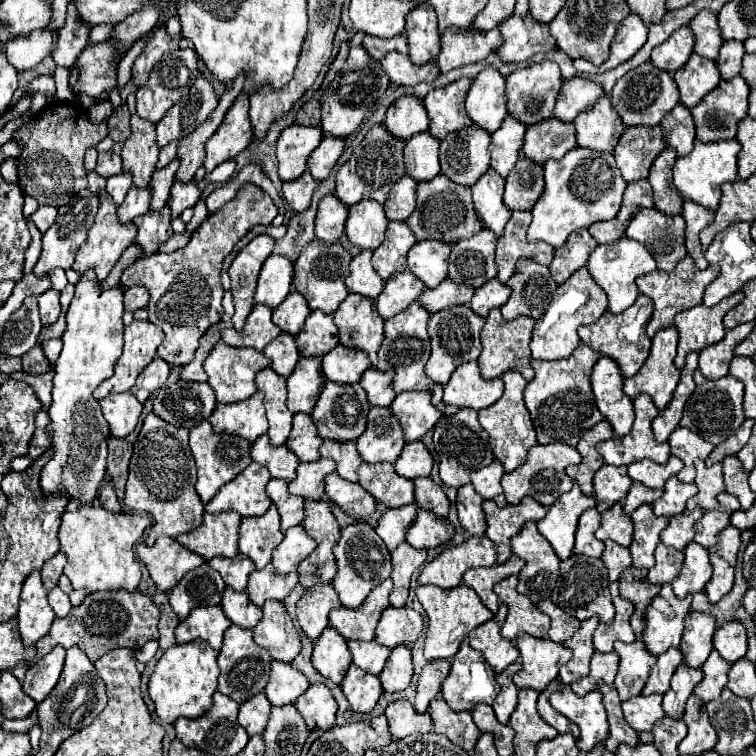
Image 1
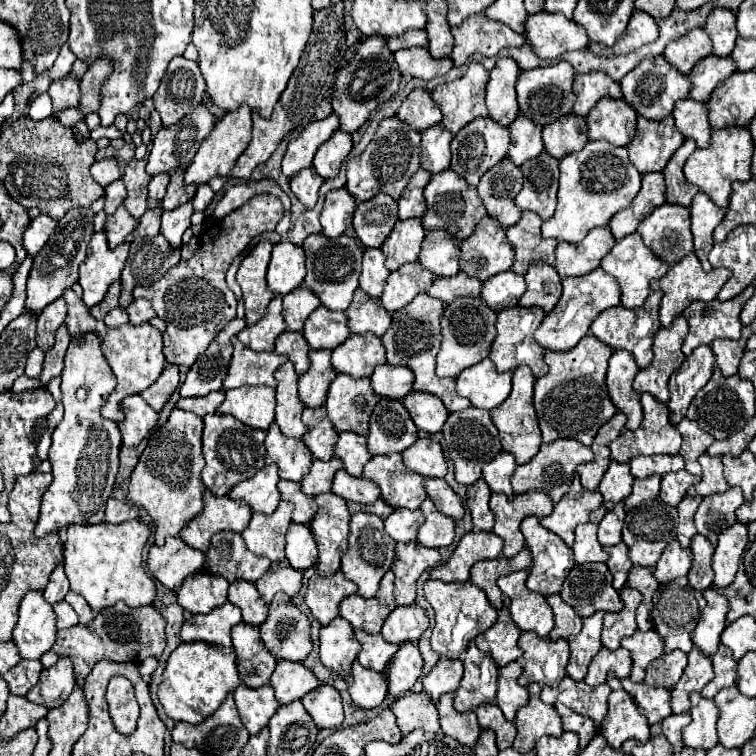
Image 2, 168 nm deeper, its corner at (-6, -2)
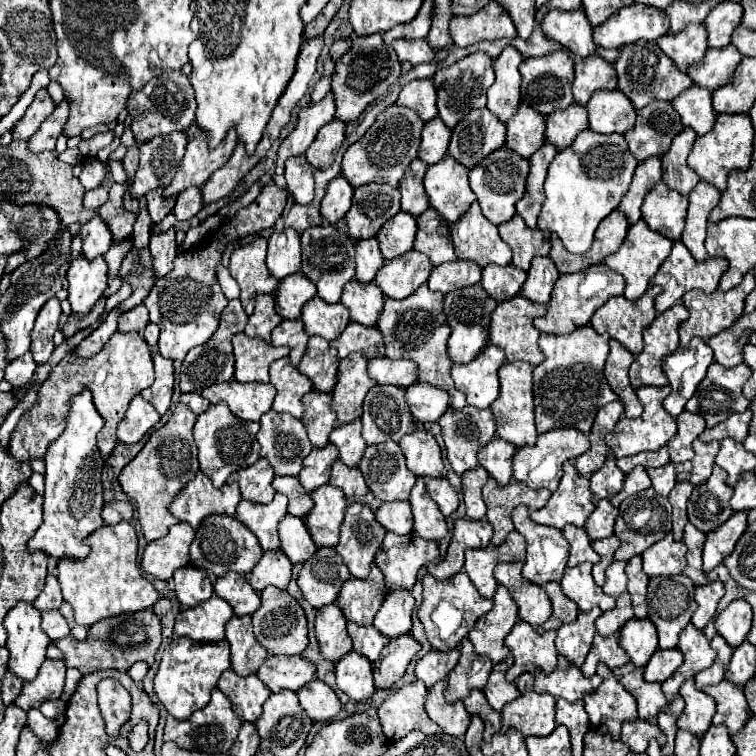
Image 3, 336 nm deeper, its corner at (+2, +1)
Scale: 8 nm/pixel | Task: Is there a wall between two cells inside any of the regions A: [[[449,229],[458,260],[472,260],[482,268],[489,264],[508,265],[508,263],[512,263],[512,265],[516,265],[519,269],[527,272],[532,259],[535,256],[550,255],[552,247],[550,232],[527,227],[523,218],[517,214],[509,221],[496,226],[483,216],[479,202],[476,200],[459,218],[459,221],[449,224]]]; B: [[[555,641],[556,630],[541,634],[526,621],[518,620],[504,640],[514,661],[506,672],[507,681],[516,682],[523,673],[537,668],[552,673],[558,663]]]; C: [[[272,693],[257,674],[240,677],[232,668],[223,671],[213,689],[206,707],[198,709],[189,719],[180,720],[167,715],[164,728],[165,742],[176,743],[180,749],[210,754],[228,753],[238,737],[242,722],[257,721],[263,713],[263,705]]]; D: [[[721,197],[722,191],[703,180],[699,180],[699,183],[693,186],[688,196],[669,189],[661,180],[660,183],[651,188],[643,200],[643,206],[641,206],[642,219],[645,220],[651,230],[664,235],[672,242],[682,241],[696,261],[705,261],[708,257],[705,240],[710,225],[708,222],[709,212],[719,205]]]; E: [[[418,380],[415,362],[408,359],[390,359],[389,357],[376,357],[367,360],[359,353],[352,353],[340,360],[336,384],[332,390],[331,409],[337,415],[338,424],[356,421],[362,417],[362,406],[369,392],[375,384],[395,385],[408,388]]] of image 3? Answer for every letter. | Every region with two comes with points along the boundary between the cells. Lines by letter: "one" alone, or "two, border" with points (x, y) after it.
A: two, border (498, 226), (497, 230), (500, 238), (511, 250), (512, 262)
B: one
C: two, border (216, 689), (218, 688), (229, 700), (232, 711), (241, 722)
D: two, border (688, 196), (688, 205), (680, 239)
E: two, border (368, 360), (368, 374), (377, 383)

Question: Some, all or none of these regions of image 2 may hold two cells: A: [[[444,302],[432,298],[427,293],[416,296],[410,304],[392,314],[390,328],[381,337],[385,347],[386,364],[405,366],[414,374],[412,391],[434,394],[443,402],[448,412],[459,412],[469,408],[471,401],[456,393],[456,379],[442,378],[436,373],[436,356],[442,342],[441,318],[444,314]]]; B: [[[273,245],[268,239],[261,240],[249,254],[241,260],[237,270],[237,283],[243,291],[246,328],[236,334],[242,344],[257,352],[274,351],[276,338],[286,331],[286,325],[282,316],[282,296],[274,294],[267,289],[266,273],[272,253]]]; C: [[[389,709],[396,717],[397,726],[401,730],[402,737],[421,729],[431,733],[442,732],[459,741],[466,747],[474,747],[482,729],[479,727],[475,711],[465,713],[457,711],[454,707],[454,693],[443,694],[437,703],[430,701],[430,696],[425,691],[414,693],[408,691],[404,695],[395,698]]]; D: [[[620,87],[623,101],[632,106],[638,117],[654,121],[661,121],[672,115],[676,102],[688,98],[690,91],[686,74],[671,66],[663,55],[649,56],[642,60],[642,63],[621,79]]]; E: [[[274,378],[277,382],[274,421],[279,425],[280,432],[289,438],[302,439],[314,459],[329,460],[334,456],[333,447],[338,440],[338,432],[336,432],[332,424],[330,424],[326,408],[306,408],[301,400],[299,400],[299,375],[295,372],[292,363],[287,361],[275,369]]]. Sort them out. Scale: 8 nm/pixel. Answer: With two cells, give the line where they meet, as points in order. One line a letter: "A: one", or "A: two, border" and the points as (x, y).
A: one
B: two, border (276, 295), (269, 301), (263, 315), (246, 327)
C: two, border (436, 703), (435, 707), (440, 731)
D: one
E: two, border (305, 407), (301, 412), (301, 421), (307, 429), (302, 438)

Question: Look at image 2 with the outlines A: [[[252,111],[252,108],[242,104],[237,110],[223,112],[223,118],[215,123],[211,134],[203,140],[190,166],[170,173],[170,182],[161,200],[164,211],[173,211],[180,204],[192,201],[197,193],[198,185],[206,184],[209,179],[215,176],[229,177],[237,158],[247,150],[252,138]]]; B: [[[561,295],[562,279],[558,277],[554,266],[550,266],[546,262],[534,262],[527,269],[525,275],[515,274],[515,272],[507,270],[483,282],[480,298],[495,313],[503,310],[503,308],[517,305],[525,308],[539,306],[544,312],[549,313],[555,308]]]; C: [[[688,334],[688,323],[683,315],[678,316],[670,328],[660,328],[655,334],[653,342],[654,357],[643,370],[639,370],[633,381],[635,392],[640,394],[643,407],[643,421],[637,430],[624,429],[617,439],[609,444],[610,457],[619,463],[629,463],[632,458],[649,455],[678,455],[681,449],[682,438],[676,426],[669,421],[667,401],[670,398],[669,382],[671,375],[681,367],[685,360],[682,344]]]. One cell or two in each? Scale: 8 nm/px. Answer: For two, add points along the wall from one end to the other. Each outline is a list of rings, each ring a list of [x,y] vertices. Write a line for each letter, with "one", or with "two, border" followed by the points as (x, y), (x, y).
A: two, border (186, 168), (183, 181), (185, 183), (194, 182), (198, 184)
B: two, border (524, 275), (525, 289), (518, 300), (518, 304)
C: two, border (640, 394), (644, 392), (650, 393), (665, 404)

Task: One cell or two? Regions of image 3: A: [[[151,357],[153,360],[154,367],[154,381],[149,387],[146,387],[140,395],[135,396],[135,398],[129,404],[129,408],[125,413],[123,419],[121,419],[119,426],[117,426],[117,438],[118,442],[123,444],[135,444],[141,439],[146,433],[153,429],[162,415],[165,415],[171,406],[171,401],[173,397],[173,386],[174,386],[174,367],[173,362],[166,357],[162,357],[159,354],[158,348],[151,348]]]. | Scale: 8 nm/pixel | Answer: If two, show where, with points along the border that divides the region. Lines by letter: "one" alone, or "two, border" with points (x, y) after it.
A: two, border (140, 395), (151, 405), (161, 415)

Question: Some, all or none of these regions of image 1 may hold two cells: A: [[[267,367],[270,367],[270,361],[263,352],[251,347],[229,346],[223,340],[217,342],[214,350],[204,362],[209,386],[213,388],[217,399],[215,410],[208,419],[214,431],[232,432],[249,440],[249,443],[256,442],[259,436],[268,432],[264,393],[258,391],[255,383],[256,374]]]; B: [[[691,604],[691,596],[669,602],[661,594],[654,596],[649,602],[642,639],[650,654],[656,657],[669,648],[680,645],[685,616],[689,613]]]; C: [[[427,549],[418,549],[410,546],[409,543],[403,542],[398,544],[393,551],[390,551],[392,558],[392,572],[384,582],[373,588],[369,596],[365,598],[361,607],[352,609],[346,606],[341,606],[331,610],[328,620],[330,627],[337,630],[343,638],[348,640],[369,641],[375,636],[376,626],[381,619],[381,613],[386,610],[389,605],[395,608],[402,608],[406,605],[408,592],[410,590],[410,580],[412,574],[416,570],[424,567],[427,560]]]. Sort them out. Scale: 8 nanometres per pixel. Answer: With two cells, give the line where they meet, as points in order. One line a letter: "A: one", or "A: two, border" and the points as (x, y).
A: two, border (257, 391), (240, 401), (217, 402)
B: one
C: two, border (389, 576), (393, 584), (389, 593), (390, 604)

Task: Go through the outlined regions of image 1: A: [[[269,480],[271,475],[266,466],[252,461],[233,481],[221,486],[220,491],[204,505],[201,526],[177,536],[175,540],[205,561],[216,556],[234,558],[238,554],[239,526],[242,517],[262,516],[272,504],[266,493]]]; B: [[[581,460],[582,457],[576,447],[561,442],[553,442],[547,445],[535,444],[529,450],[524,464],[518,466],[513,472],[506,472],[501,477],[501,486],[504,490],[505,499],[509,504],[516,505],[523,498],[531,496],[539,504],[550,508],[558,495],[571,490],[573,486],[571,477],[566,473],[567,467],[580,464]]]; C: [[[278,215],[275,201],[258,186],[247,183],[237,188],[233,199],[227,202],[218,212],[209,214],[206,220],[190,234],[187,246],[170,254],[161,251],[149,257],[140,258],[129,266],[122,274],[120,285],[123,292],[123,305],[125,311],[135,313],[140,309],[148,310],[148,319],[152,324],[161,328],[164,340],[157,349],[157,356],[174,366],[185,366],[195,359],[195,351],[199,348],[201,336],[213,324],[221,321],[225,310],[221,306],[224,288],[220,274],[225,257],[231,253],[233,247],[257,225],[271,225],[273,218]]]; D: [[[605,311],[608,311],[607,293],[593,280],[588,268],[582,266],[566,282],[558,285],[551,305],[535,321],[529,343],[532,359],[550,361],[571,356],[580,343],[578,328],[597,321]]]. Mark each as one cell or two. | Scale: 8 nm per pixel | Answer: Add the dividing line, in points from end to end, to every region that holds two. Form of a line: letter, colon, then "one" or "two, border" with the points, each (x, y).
A: two, border (204, 511), (217, 513), (232, 509), (241, 517)
B: one
C: two, border (124, 289), (132, 285), (141, 285), (149, 295), (147, 308)
D: one

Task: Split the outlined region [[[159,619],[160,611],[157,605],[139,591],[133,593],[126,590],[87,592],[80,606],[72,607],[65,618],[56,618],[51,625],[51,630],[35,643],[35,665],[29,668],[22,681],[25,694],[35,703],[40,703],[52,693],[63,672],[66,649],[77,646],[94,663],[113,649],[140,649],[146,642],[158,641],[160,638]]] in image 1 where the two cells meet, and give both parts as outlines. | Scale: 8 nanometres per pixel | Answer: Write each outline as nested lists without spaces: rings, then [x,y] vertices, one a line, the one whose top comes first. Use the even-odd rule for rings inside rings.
[[[126,590],[88,593],[80,606],[72,607],[68,616],[56,618],[51,630],[35,643],[36,659],[46,656],[55,646],[69,649],[77,646],[91,662],[117,648],[140,649],[151,640],[160,638],[158,622],[160,611],[147,595]]]
[[[55,646],[46,656],[36,659],[35,665],[29,668],[22,688],[35,703],[44,701],[55,689],[63,672],[65,657],[66,648]]]

